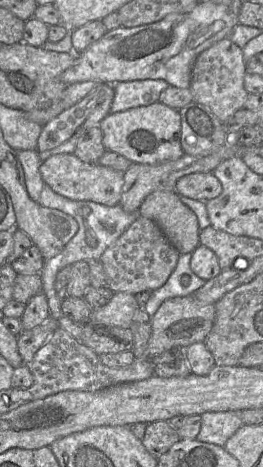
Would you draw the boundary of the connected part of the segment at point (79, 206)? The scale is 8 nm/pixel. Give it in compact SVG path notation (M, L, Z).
M44 185L38 202L48 208L58 209L78 222L77 233L68 242L61 253L47 260L42 271L43 293L46 295L50 317L59 318L61 315L62 301L57 295L55 282L58 272L66 266L72 265L78 261L96 261L100 260L103 253L113 245L123 232L139 217L138 212L126 212L118 204L115 206L106 206L93 201L75 201L56 193L48 185Z

